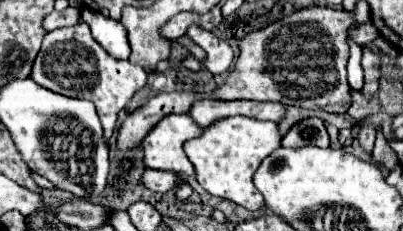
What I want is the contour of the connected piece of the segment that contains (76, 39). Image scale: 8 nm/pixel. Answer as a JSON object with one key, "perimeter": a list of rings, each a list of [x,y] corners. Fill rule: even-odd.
{"perimeter":[[[78,22],[76,26],[70,26],[70,28],[58,28],[54,32],[48,32],[44,36],[38,58],[34,60],[30,76],[48,90],[54,90],[70,98],[86,98],[94,102],[104,126],[106,142],[112,130],[116,128],[118,112],[126,106],[126,102],[134,96],[134,92],[146,84],[146,78],[148,78],[144,68],[134,66],[128,60],[112,58],[92,38],[90,28],[84,22]]]}

